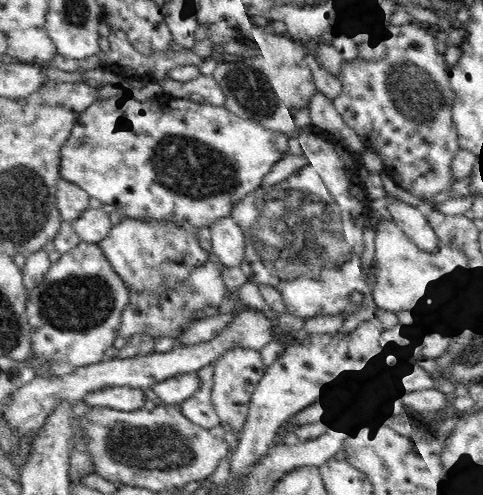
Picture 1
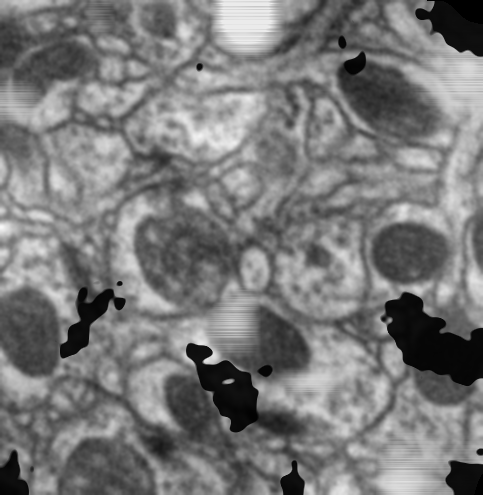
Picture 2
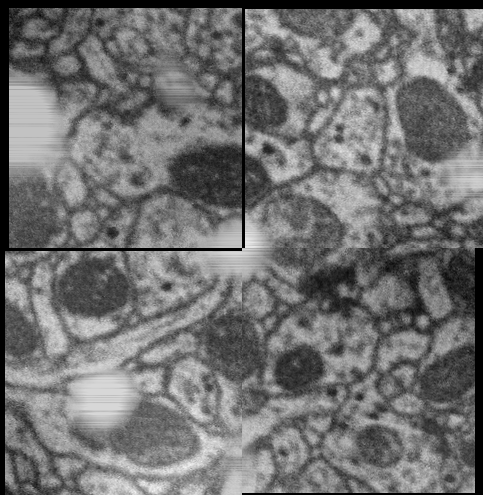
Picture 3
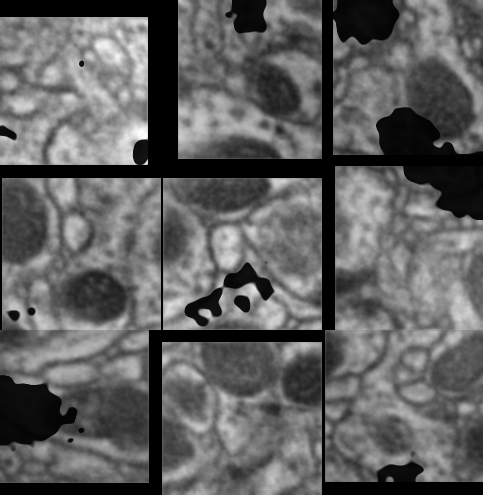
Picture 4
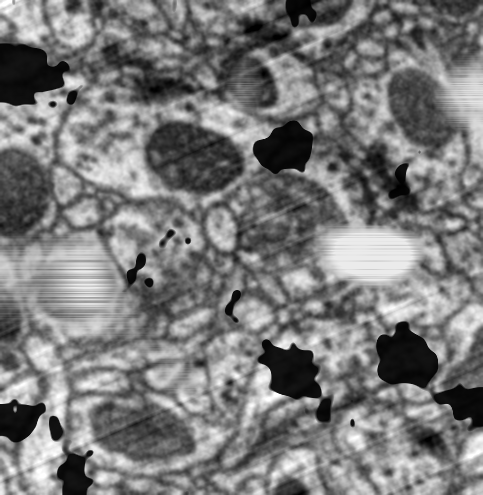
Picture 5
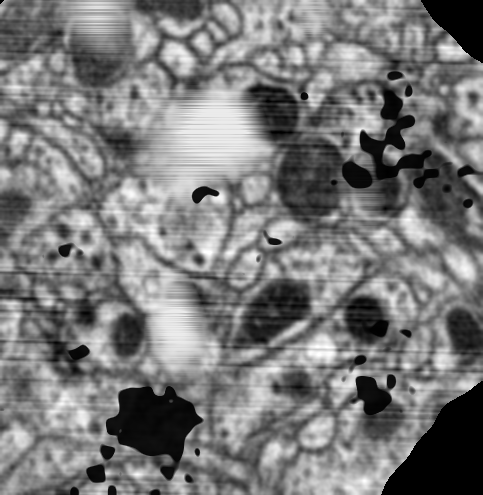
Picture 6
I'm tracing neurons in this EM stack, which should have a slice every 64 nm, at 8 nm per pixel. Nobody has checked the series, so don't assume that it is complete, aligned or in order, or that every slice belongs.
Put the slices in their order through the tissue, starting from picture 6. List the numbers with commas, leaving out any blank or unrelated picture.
6, 4, 3, 2, 5, 1

